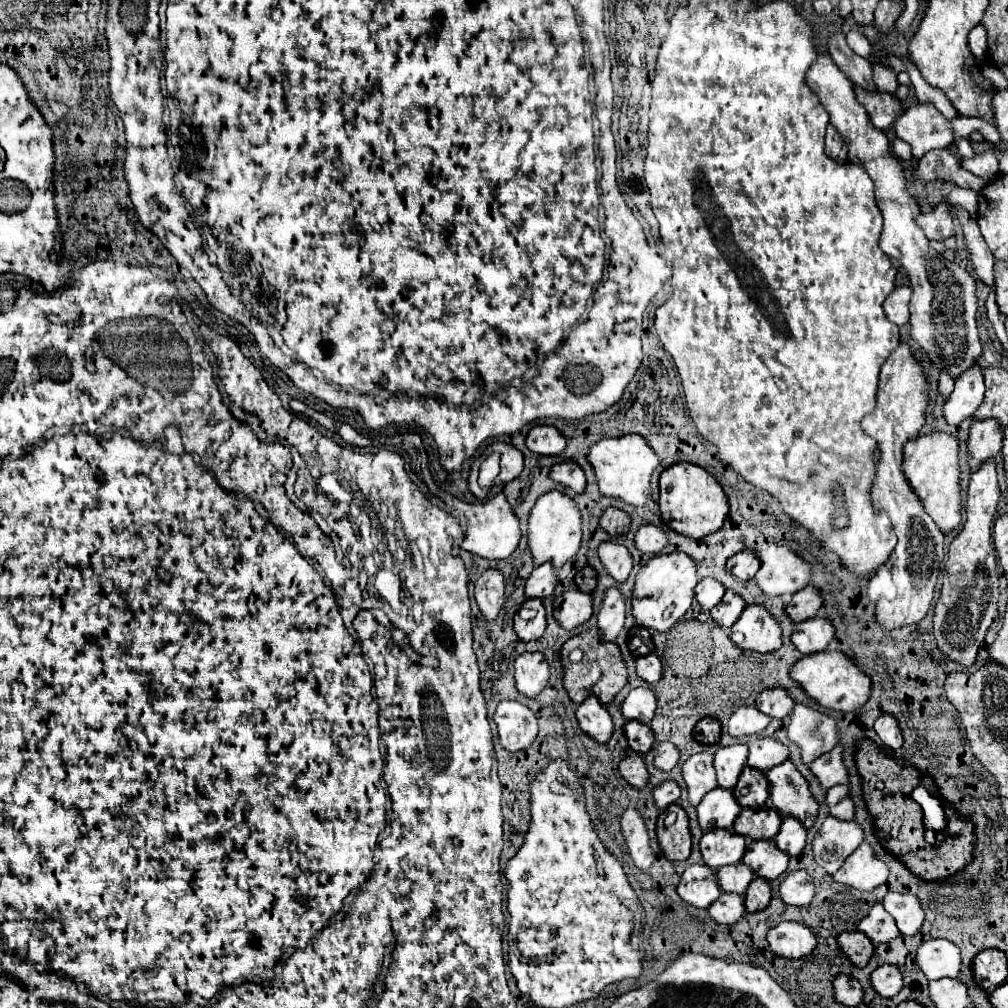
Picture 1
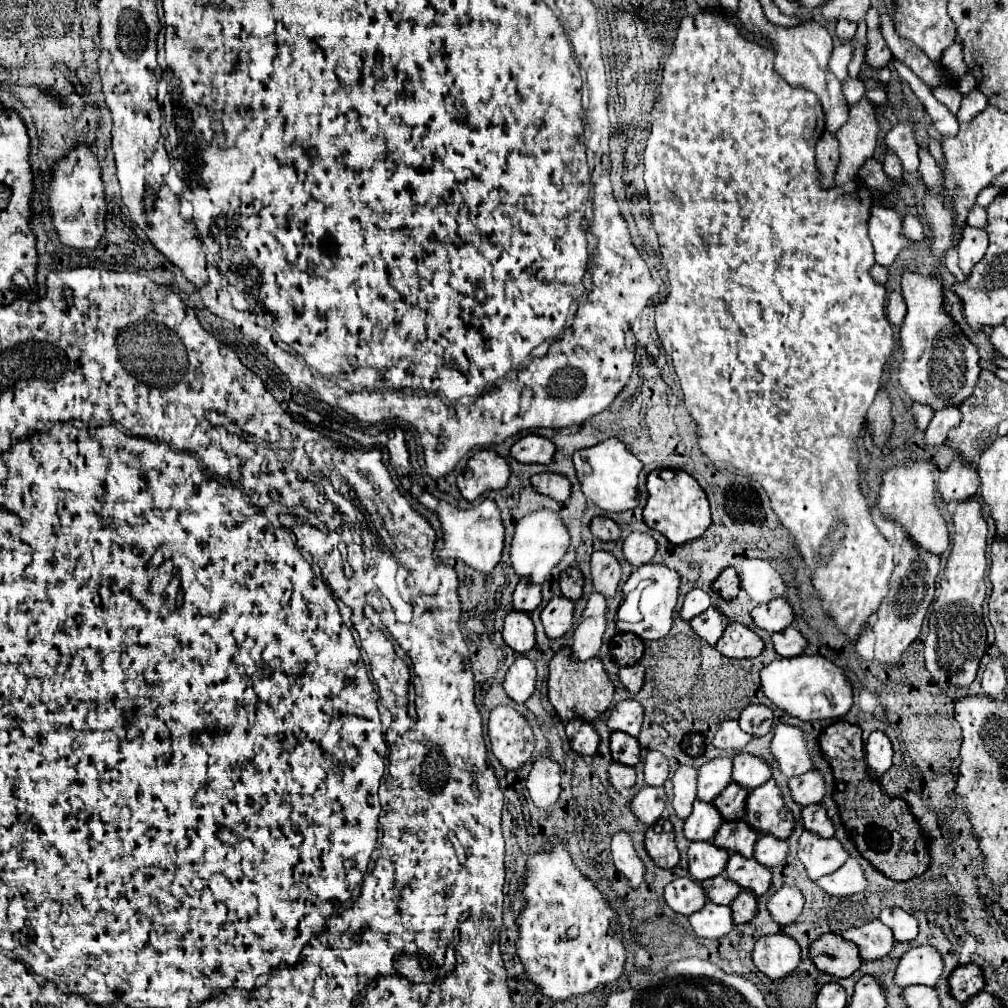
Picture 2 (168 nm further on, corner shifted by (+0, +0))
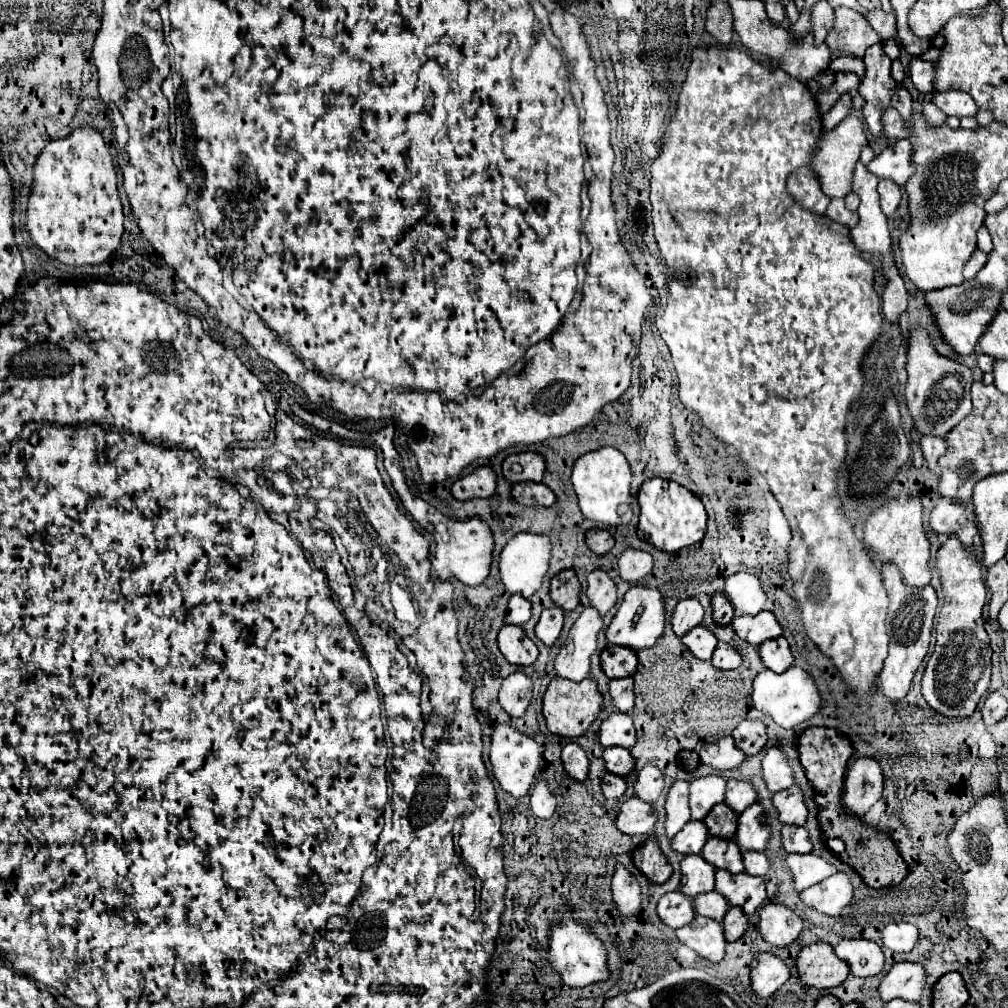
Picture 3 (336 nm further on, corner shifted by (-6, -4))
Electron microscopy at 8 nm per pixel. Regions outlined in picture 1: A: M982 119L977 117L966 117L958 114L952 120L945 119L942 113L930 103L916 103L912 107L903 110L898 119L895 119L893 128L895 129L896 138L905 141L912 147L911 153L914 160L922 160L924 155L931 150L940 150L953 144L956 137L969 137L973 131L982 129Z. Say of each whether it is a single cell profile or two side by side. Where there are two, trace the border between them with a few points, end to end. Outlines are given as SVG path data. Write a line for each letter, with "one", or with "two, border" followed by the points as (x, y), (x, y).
A: one

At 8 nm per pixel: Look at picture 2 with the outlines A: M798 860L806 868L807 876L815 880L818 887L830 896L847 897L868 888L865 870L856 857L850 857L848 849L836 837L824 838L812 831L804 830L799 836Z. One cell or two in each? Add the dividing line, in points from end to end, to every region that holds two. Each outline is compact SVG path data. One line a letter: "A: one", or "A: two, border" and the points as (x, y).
A: two, border (850, 857), (836, 870), (824, 874), (815, 880)

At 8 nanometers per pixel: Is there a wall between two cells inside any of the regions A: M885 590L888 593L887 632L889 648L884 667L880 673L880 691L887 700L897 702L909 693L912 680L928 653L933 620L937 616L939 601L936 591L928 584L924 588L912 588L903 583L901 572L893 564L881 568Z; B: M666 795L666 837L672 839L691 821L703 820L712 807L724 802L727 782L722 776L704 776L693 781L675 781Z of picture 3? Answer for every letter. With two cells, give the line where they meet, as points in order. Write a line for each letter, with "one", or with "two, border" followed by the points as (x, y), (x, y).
A: one
B: two, border (689, 783), (688, 807), (690, 819)

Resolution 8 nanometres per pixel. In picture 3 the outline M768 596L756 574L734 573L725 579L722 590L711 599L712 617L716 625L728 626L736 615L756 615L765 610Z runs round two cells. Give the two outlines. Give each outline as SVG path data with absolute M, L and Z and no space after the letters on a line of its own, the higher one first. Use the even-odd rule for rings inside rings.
M747 571L727 577L720 592L729 599L736 615L756 615L765 610L768 599L756 574Z
M720 591L715 593L712 597L711 606L713 622L716 625L728 626L732 618L735 617L735 613L732 610L732 604Z

